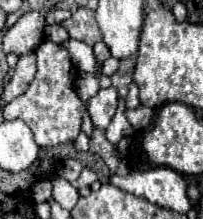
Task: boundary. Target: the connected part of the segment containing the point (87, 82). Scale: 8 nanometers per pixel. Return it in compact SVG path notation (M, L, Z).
M82 73L76 83L76 92L82 102L88 102L100 90L98 77Z

